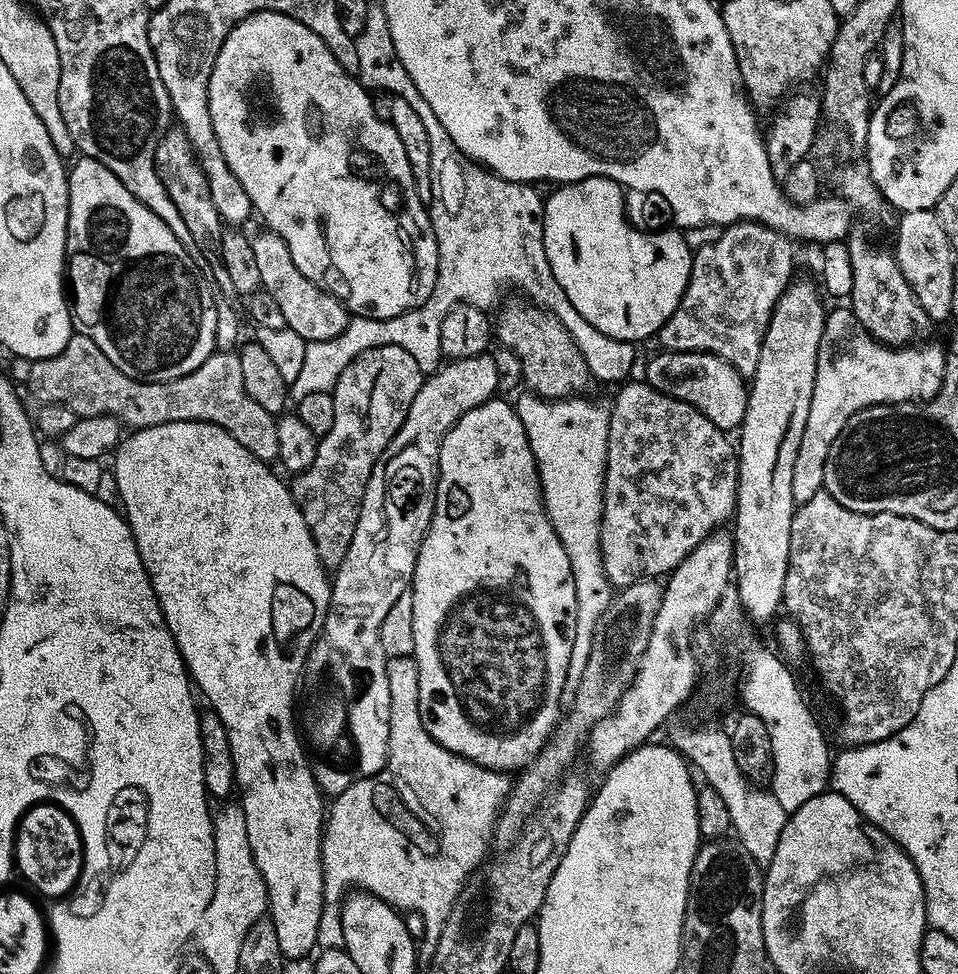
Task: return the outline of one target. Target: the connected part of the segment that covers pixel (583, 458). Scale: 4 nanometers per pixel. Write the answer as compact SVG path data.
M535 394L523 395L515 397L514 407L536 459L544 509L562 542L562 550L566 550L566 558L570 558L576 591L572 668L579 670L592 649L592 635L598 618L602 618L614 595L614 589L604 573L600 553L610 408L607 403L583 400L585 397L580 394L565 396L563 400L545 400Z

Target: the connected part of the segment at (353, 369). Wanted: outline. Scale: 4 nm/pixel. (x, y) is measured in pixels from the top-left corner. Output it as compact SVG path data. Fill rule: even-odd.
M393 344L367 348L358 358L354 358L354 362L350 362L350 366L346 366L346 370L342 370L335 388L331 391L334 424L326 435L319 437L320 445L318 454L314 454L314 462L310 462L304 472L295 473L290 480L292 497L302 510L302 518L310 530L310 538L314 538L316 553L325 569L334 570L346 556L346 550L350 548L350 538L354 538L354 526L358 522L366 482L377 460L383 456L386 446L403 426L410 410L410 402L414 402L414 394L418 394L425 379L425 372L420 369L418 362L414 362L413 356L406 354L402 346Z

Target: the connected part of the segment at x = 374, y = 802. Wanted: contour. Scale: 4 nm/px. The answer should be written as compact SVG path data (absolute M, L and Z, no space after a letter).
M389 656L386 679L390 686L388 760L382 771L354 782L354 786L335 796L324 821L320 846L324 905L322 918L318 918L316 939L321 949L344 947L340 905L353 886L386 901L401 913L422 914L427 939L435 942L452 904L464 888L465 880L480 867L489 851L496 821L510 791L510 780L505 773L470 762L465 756L446 750L430 738L426 726L422 726L418 710L418 666L415 656Z

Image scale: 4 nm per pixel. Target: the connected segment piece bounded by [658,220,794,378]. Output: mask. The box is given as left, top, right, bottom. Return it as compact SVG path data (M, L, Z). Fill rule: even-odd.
M739 220L737 224L727 225L721 231L718 242L710 242L710 246L702 246L693 251L690 278L686 282L686 290L682 294L682 298L678 302L674 314L670 314L670 318L658 333L658 341L660 340L659 347L669 352L709 352L718 358L722 358L726 362L730 362L740 371L741 376L751 378L754 370L758 366L758 354L762 354L762 338L766 334L766 326L770 322L774 306L778 302L780 295L785 292L790 281L793 279L792 248L794 248L793 241L789 240L786 234L782 234L778 230L774 230L765 224L760 224L757 220Z

